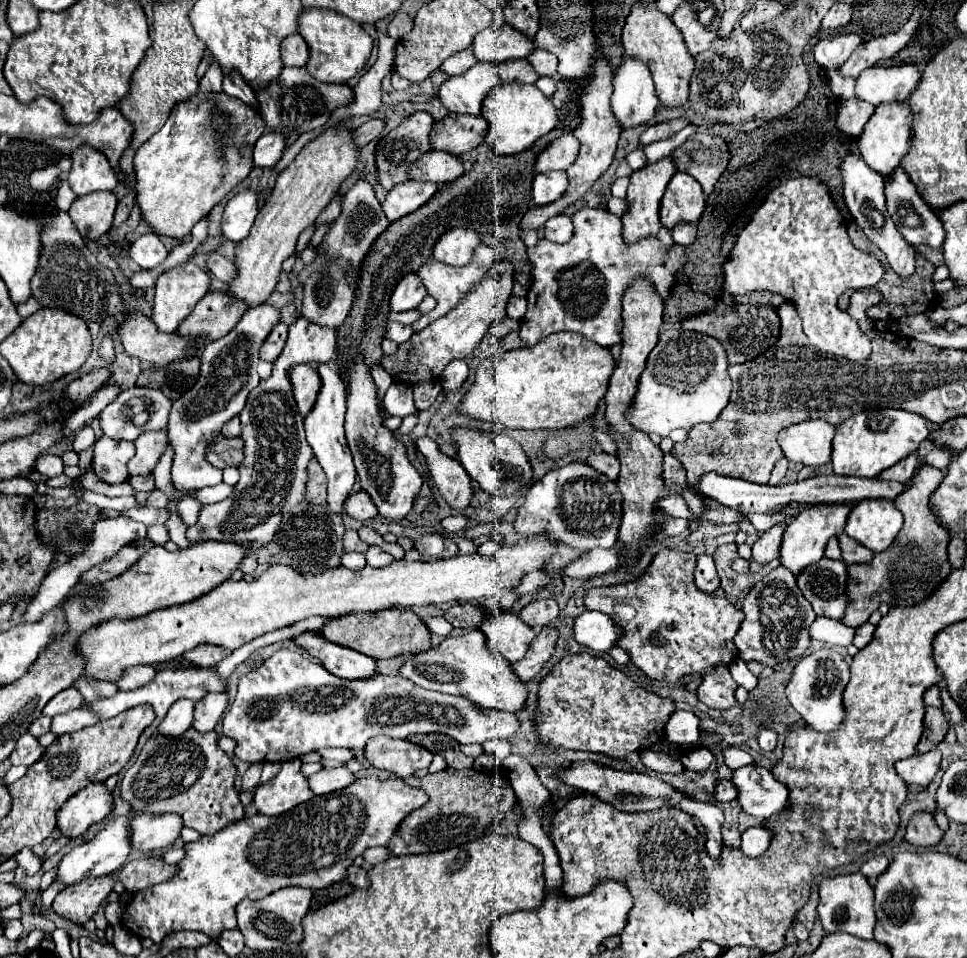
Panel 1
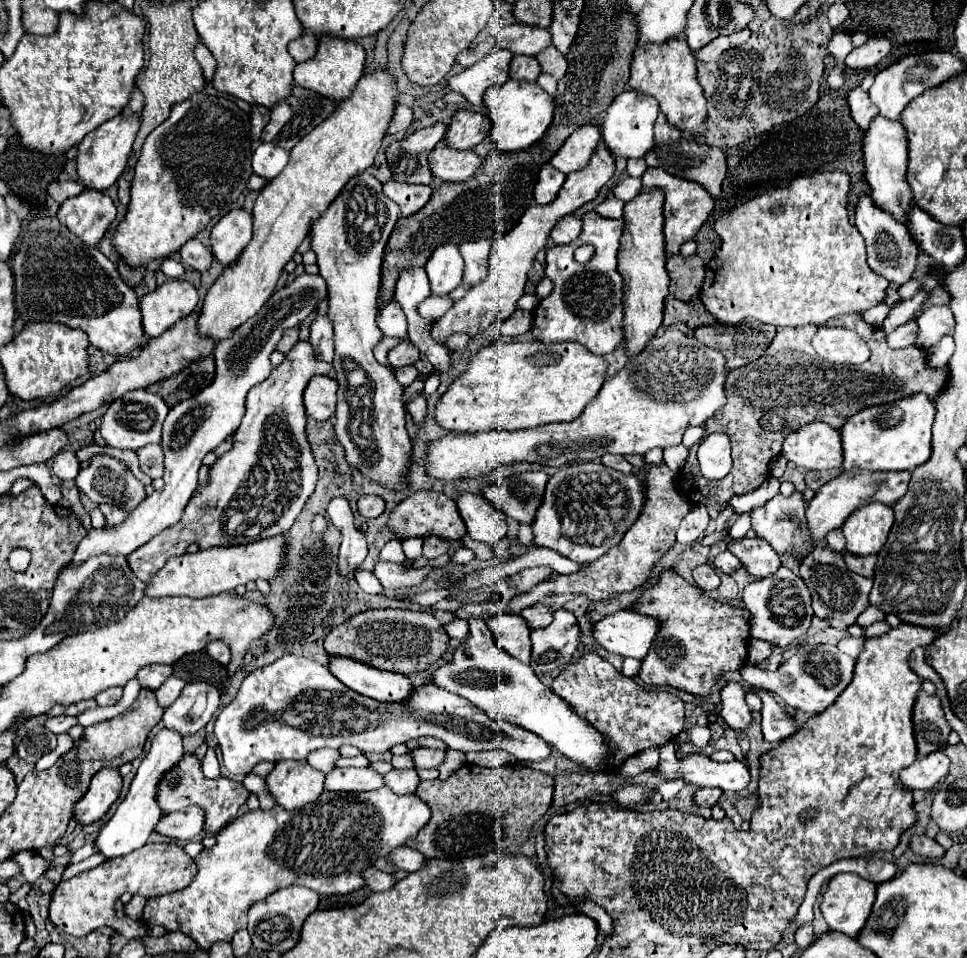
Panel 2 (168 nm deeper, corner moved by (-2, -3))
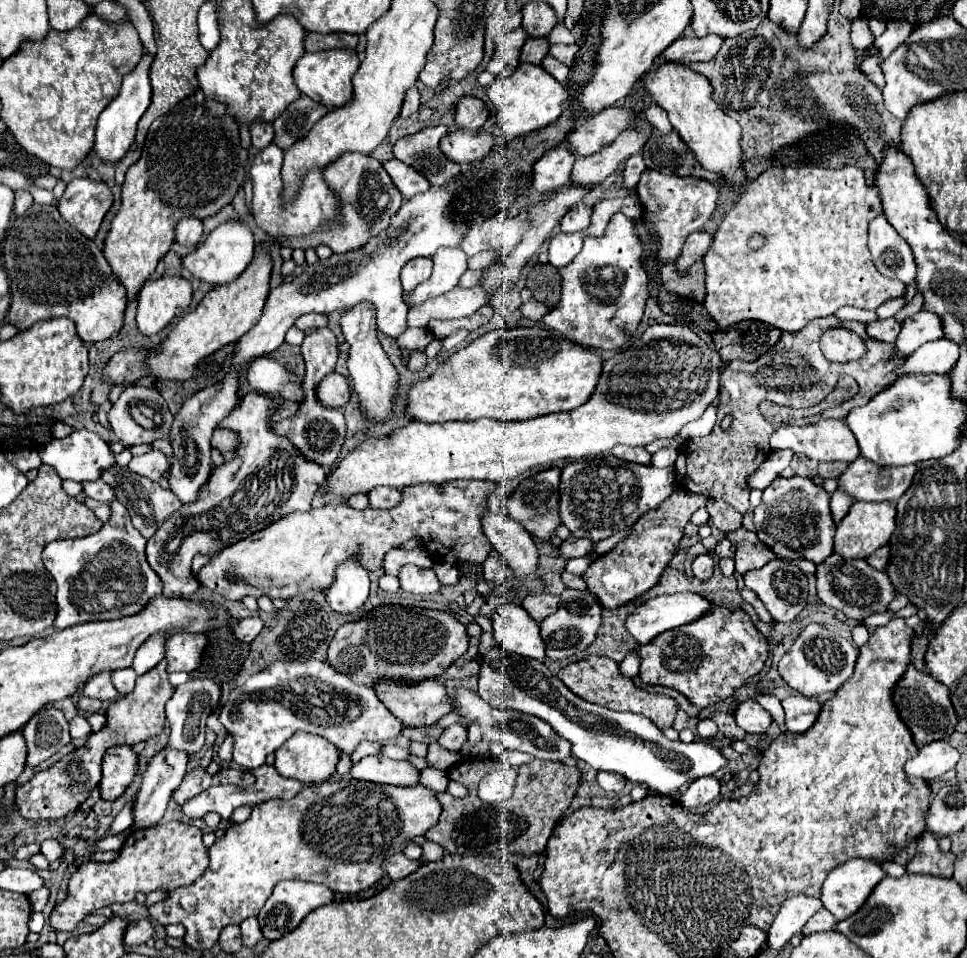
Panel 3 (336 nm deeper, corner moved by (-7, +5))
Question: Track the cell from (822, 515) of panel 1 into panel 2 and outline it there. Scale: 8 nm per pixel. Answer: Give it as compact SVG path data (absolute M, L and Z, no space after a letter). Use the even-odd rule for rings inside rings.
M843 472L837 478L829 480L821 490L817 490L815 498L809 502L805 516L807 516L807 530L811 534L811 542L819 544L827 538L829 532L839 530L843 522L861 506L871 502L883 502L893 506L905 492L911 480L911 472Z

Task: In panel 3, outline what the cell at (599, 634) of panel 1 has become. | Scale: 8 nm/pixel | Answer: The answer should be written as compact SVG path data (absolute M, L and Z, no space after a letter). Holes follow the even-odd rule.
M668 594L644 602L626 620L626 630L638 640L638 644L648 644L658 634L700 620L714 608L714 602L700 594Z

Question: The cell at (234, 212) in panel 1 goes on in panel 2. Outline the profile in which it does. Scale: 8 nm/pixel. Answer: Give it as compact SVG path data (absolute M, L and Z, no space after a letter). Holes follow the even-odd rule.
M233 208L229 210L211 230L211 246L213 256L221 264L233 264L241 250L251 240L251 228L253 228L253 214L245 208Z

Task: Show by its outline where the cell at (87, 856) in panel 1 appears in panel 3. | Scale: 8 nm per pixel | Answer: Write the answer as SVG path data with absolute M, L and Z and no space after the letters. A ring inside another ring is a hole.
M160 750L144 772L140 790L134 798L136 828L150 828L160 822L172 792L180 786L186 774L188 756L172 750Z

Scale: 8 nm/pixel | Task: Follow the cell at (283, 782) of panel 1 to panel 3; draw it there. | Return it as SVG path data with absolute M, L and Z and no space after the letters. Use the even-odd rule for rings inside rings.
M296 732L276 752L276 770L294 780L318 784L336 772L340 750L318 734Z

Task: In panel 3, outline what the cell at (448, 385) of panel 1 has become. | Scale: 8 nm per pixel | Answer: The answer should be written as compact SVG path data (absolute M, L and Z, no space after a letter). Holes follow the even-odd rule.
M414 258L400 272L402 288L404 290L416 288L416 284L426 280L430 274L432 274L432 258Z

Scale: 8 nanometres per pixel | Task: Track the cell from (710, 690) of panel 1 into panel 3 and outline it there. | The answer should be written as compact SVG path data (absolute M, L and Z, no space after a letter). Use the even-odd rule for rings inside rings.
M744 700L742 704L738 704L734 712L734 722L746 734L764 734L772 724L772 716L754 700Z

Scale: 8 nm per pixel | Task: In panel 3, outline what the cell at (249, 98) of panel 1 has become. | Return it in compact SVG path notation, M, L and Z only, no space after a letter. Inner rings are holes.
M258 122L258 124L250 126L250 134L252 134L252 146L262 150L272 142L274 128L272 128L270 122Z

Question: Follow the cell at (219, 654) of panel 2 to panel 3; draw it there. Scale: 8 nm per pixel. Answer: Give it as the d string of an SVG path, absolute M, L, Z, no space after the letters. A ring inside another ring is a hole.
M254 616L254 618L242 620L236 628L232 628L232 632L234 632L234 636L236 636L238 640L242 640L242 642L252 642L252 640L262 632L262 628L264 628L264 620L260 620L258 616Z

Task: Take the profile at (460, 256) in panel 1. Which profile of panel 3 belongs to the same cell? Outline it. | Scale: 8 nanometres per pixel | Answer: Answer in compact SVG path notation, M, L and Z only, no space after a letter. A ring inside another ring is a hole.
M438 248L432 260L434 260L432 276L426 282L418 284L412 292L402 294L402 300L406 302L408 308L420 306L424 300L436 298L452 290L466 270L466 254L460 248Z

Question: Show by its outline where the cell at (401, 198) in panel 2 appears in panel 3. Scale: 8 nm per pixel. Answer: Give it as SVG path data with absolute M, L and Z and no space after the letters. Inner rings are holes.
M392 158L388 162L384 162L384 170L388 172L388 176L392 178L392 182L396 184L396 188L402 192L402 196L408 200L418 192L426 192L426 188L430 188L430 182L418 174L412 166L402 164L400 160Z

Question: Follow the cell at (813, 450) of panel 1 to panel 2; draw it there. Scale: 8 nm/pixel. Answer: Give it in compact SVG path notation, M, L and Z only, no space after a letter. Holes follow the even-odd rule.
M825 422L805 424L785 436L781 454L805 470L841 468L839 430Z

